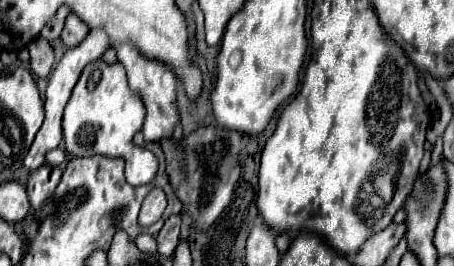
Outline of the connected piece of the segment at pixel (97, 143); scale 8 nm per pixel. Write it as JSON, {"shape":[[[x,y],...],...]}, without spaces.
{"shape":[[[92,61],[84,67],[72,97],[64,111],[64,145],[74,157],[124,157],[125,178],[130,185],[150,185],[158,171],[158,159],[150,151],[138,151],[132,137],[142,129],[144,107],[130,93],[126,85],[126,73],[120,63],[96,65],[104,61]]]}

